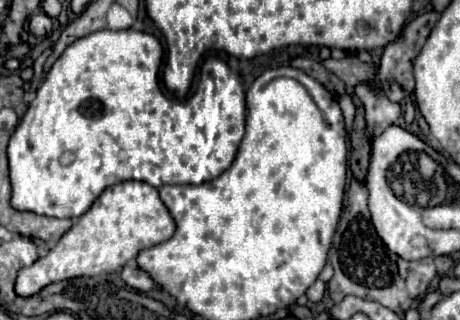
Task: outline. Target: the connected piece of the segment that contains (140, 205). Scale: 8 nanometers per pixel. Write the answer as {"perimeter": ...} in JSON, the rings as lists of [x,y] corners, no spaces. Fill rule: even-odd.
{"perimeter":[[[136,180],[114,184],[100,194],[92,208],[80,216],[78,224],[74,224],[44,258],[38,258],[32,266],[18,272],[16,294],[34,296],[50,282],[120,272],[140,250],[170,240],[174,232],[176,222],[160,200],[158,188]]]}

